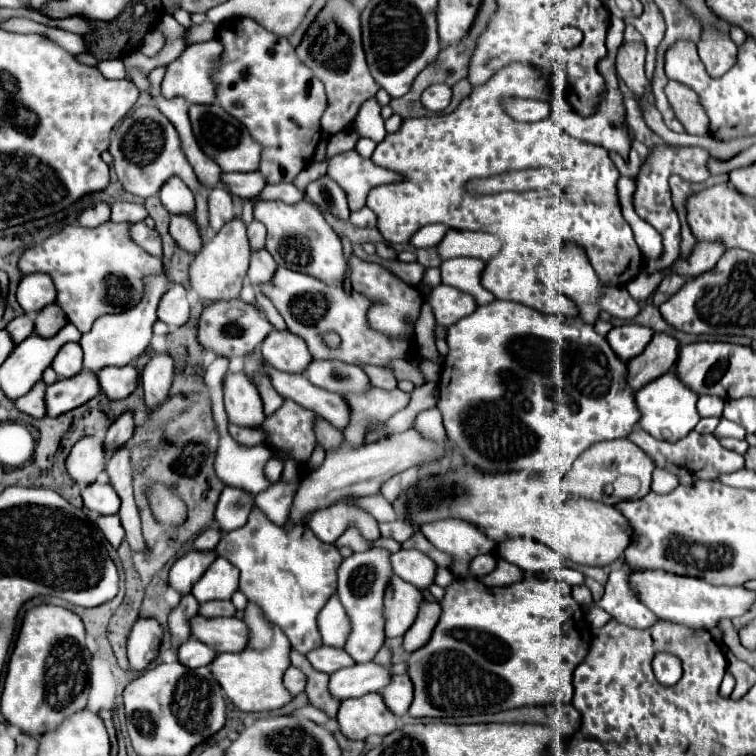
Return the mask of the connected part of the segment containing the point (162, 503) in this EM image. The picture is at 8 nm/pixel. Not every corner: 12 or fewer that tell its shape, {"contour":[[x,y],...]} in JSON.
{"contour":[[165,485],[149,489],[149,505],[161,523],[179,525],[185,503]]}

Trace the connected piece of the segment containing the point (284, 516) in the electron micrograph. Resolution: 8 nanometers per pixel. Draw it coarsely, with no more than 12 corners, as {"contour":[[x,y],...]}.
{"contour":[[277,481],[255,495],[255,505],[285,525],[299,481]]}

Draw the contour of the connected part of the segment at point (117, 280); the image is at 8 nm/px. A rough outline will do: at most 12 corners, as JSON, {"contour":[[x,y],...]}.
{"contour":[[131,223],[65,225],[19,257],[87,333],[141,301],[163,263]]}

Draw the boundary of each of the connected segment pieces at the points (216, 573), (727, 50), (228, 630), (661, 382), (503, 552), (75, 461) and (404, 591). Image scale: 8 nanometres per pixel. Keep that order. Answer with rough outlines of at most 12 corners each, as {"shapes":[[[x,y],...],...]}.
{"shapes":[[[217,557],[193,585],[199,603],[225,601],[237,591],[239,569]],[[715,27],[697,41],[699,57],[711,77],[727,73],[737,45]],[[241,619],[191,621],[191,637],[217,653],[239,653],[249,645]],[[673,371],[635,393],[637,427],[679,441],[701,419],[699,395]],[[527,537],[501,542],[498,554],[525,571],[561,565],[553,549]],[[83,437],[65,461],[69,477],[87,487],[103,471],[103,443]],[[393,575],[385,591],[385,637],[413,625],[423,593]]]}

